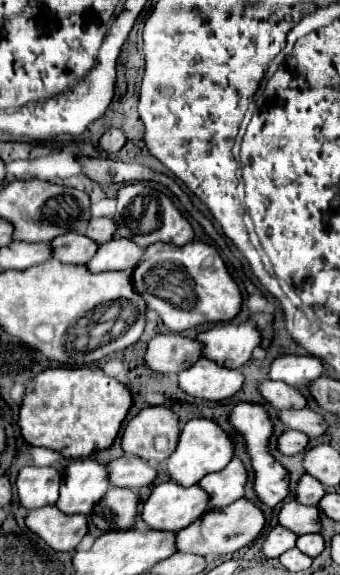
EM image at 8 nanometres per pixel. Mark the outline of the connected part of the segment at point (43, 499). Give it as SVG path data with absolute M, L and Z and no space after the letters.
M23 467L17 477L17 497L25 509L53 505L59 497L63 475L55 467Z

